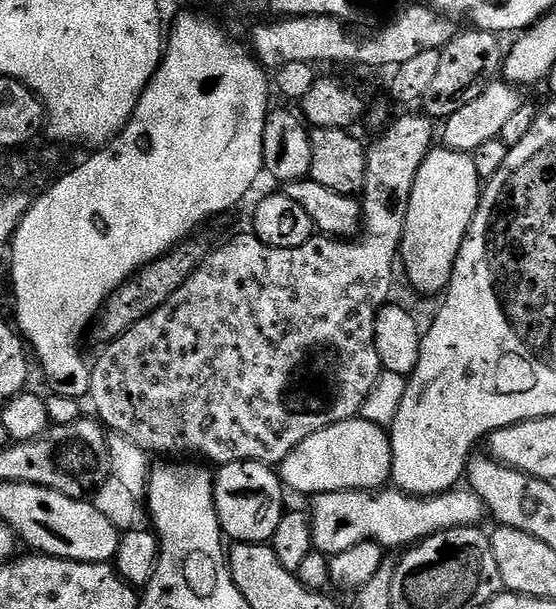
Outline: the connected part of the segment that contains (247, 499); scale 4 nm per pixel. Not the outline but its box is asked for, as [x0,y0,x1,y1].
[213,461,287,545]

